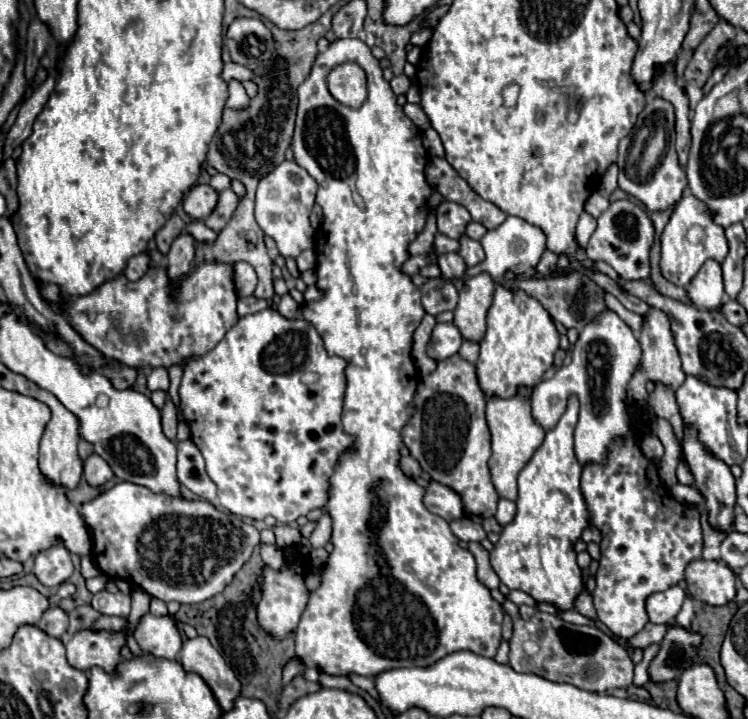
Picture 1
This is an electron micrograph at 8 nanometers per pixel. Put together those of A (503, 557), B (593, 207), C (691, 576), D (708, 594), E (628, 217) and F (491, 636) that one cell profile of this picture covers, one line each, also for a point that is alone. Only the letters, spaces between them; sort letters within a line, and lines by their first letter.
A
B
C D
E
F

